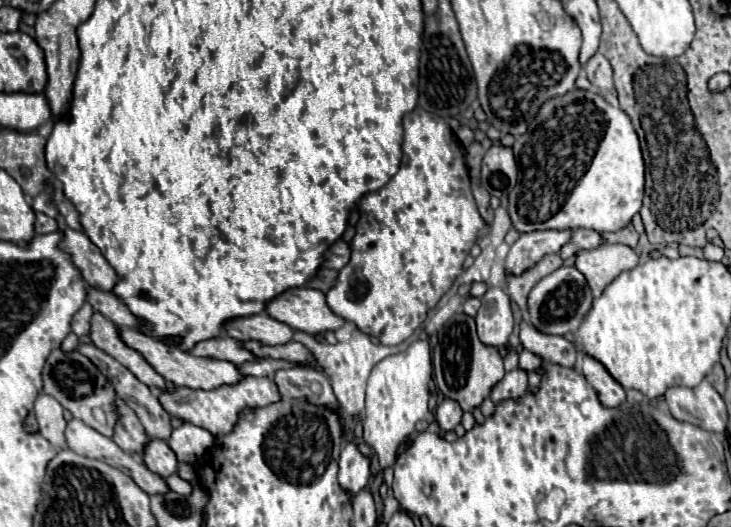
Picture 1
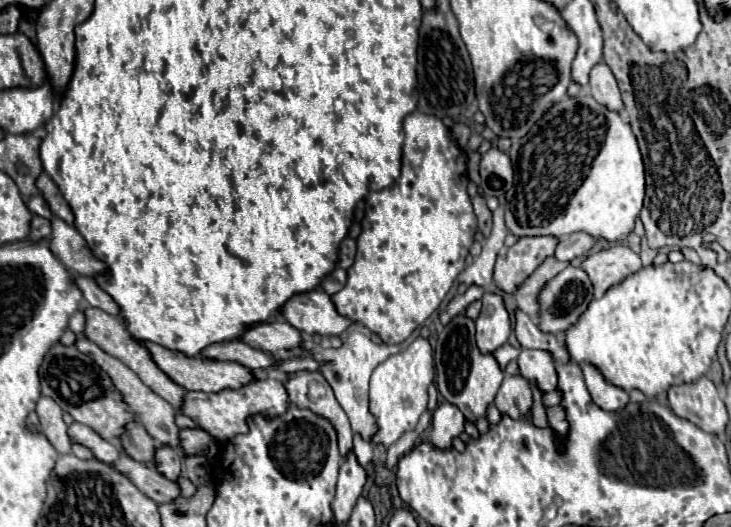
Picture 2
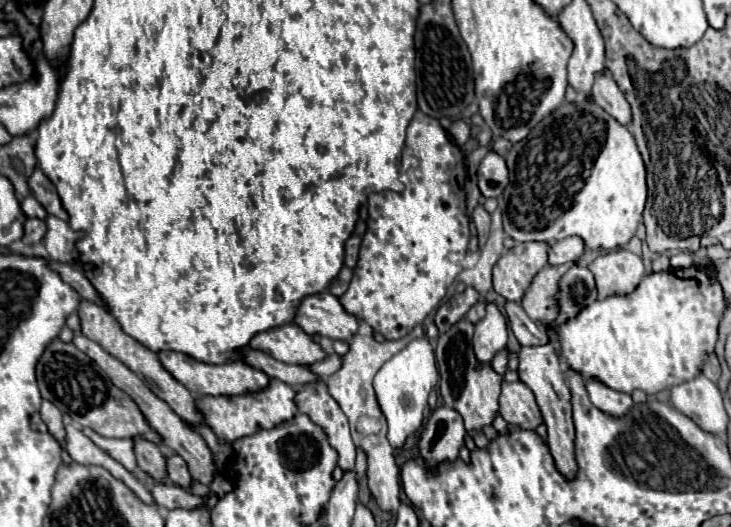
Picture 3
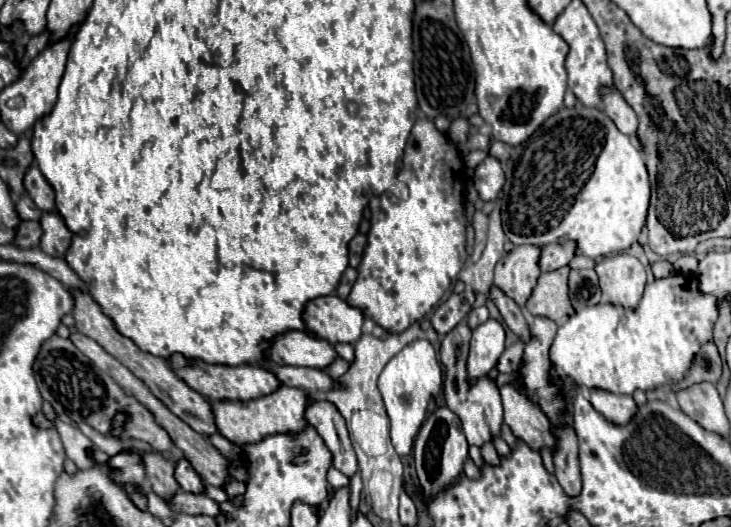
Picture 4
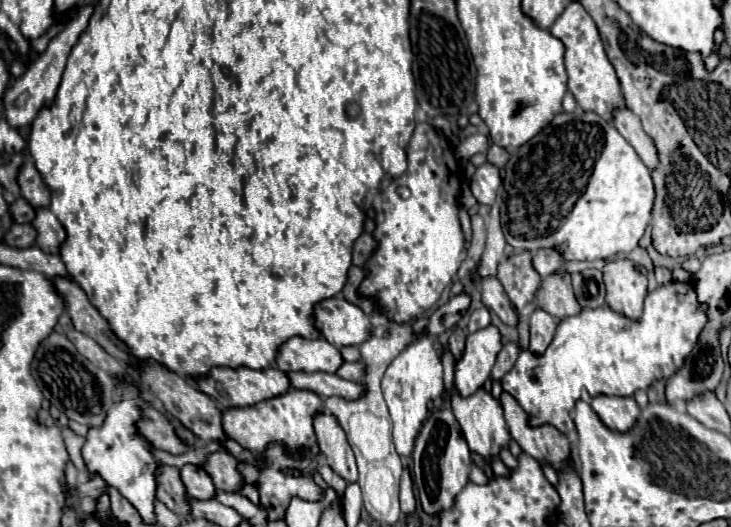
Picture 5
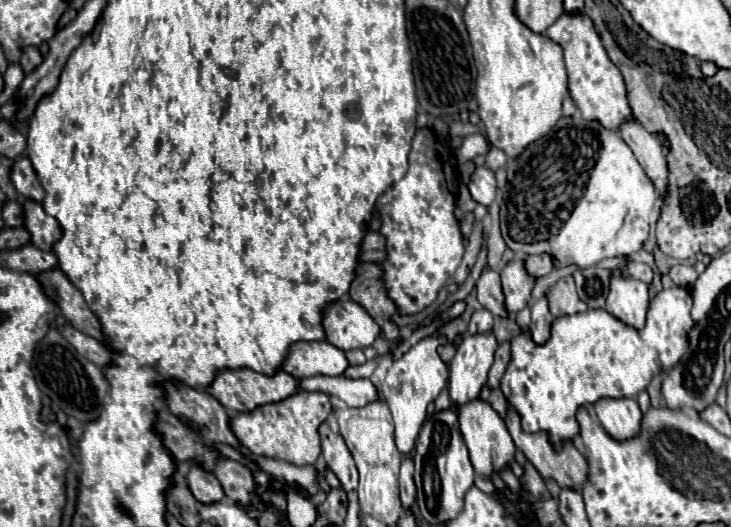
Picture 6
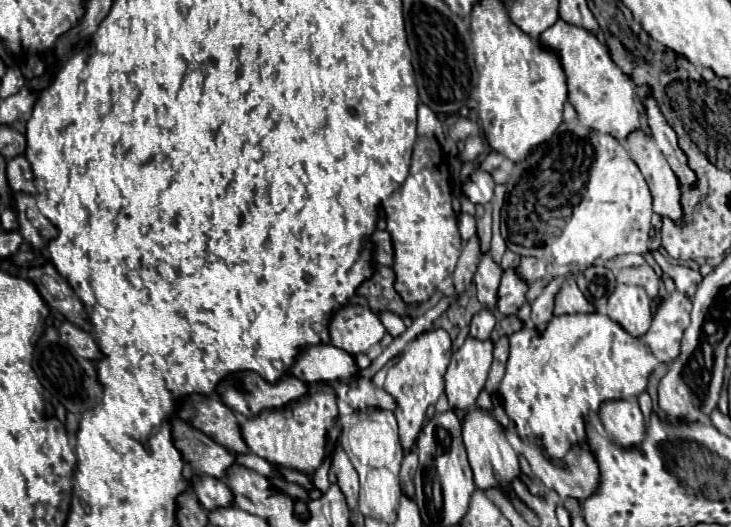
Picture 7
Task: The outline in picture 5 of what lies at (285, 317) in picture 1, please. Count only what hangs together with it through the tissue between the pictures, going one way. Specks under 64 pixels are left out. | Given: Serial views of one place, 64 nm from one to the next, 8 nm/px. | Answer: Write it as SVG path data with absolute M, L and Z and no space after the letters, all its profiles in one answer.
M342 294L316 304L314 324L322 338L336 348L358 346L370 338L368 316L356 304L344 300Z

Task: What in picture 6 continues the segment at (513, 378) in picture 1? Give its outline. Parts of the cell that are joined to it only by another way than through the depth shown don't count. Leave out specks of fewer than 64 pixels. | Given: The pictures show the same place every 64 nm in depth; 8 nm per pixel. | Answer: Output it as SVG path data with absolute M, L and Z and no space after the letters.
M508 406L508 412L506 412L506 426L508 426L508 432L516 444L518 450L522 450L526 454L526 458L536 466L536 470L544 476L544 478L554 478L560 486L570 486L574 490L582 490L582 484L586 480L586 474L588 474L588 464L584 460L584 456L574 448L574 444L570 440L564 440L560 450L556 450L556 446L550 442L550 436L548 432L536 432L536 434L528 434L522 430L522 424L520 424L520 416L514 408Z

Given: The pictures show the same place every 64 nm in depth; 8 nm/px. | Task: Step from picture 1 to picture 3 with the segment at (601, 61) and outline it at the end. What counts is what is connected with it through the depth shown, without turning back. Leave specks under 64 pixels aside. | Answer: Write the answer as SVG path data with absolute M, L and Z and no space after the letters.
M604 70L600 76L596 76L594 86L592 86L592 100L600 108L604 108L608 114L612 114L620 124L630 124L632 122L630 106L628 106L624 94L620 92L620 88L616 86L610 72Z

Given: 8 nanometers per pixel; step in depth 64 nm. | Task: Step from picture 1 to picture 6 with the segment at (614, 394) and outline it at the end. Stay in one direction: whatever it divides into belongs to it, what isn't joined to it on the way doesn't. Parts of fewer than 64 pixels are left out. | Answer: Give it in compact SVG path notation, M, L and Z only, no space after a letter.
M604 398L594 404L594 412L604 430L616 440L632 438L640 430L642 412L636 398Z

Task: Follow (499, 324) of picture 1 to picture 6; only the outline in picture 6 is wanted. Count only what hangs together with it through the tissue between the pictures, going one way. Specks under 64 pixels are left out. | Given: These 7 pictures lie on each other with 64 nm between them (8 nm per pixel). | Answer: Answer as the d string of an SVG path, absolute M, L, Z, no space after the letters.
M482 332L482 334L474 334L474 336L466 336L462 340L462 344L456 350L456 356L452 359L450 364L450 400L451 405L449 408L453 409L458 418L458 406L478 398L482 386L488 380L488 370L494 362L494 352L498 348L496 336L490 332Z

